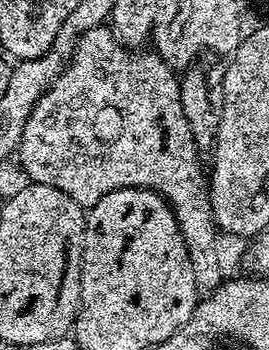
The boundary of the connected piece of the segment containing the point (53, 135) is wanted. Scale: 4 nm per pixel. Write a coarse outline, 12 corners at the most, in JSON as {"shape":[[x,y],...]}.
{"shape":[[86,30],[38,98],[27,179],[85,210],[149,188],[197,293],[224,283],[177,73]]}

